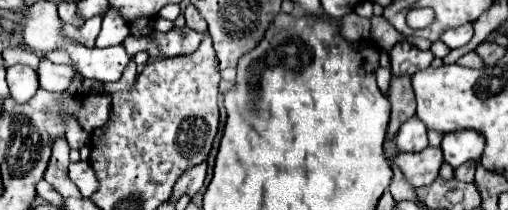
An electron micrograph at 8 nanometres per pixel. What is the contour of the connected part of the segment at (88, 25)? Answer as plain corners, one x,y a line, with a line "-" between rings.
92,17
92,19
88,19
82,27
64,25
64,33
66,33
70,39
78,41
81,45
92,48
95,46
98,33
100,33
100,23
102,23
102,17

